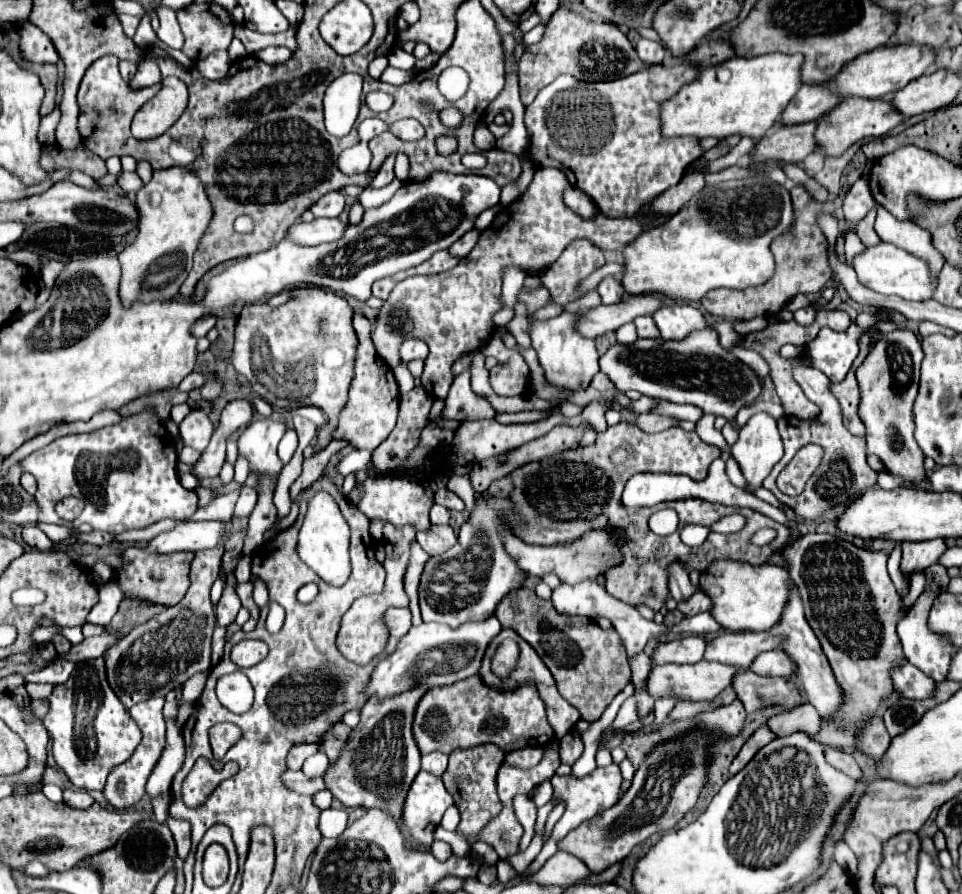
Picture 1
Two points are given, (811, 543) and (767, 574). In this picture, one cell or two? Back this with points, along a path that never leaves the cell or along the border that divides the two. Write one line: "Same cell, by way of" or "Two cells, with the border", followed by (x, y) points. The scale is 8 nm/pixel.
Two cells, with the border (782, 566), (788, 571), (789, 577), (793, 579), (796, 587), (796, 592)

